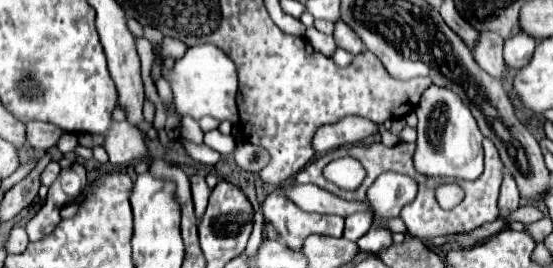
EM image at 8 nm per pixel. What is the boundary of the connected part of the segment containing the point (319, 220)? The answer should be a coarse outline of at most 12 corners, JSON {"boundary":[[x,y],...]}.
{"boundary":[[275,189],[265,219],[291,249],[313,235],[341,237],[343,219],[307,213]]}

